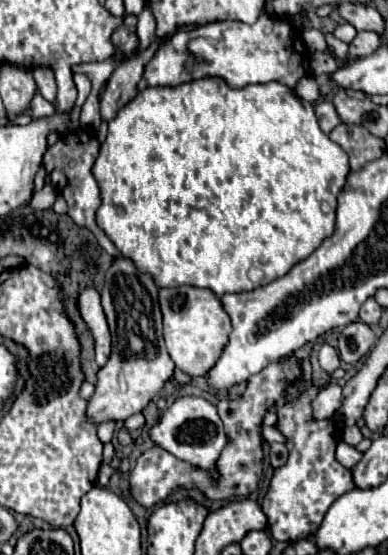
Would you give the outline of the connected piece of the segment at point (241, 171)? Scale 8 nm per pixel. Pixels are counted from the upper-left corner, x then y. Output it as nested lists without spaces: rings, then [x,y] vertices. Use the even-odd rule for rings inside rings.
[[[203,78],[181,84],[177,88],[145,88],[139,92],[127,106],[123,106],[117,116],[109,122],[109,134],[97,162],[93,166],[95,180],[101,190],[101,206],[97,210],[97,222],[115,244],[115,248],[129,258],[137,270],[149,274],[159,288],[173,286],[197,286],[209,288],[217,296],[255,290],[257,286],[265,286],[273,282],[273,278],[281,278],[287,274],[297,262],[305,260],[327,236],[333,234],[335,228],[335,206],[337,194],[343,190],[347,174],[349,174],[349,158],[341,146],[337,146],[327,134],[321,132],[315,110],[309,102],[301,102],[299,96],[279,84],[249,84],[243,88],[229,88],[221,78]],[[253,270],[259,274],[253,276]]]

